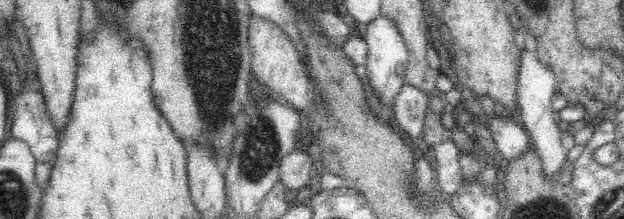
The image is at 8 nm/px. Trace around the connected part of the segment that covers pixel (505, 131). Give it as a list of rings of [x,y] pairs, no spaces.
[[[494,114],[486,125],[491,130],[496,149],[508,161],[515,161],[529,149],[530,137],[517,117]]]

